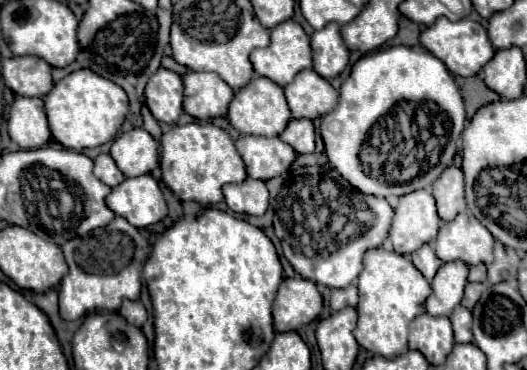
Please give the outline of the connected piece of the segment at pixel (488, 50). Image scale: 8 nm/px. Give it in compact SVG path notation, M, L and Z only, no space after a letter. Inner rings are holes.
M438 18L432 26L424 28L422 34L420 34L420 44L432 52L436 58L440 58L446 68L456 74L456 76L474 76L474 74L480 74L482 68L492 60L494 56L494 48L488 40L488 34L486 34L486 28L472 20L472 18L462 18L462 20L448 20L448 18Z

